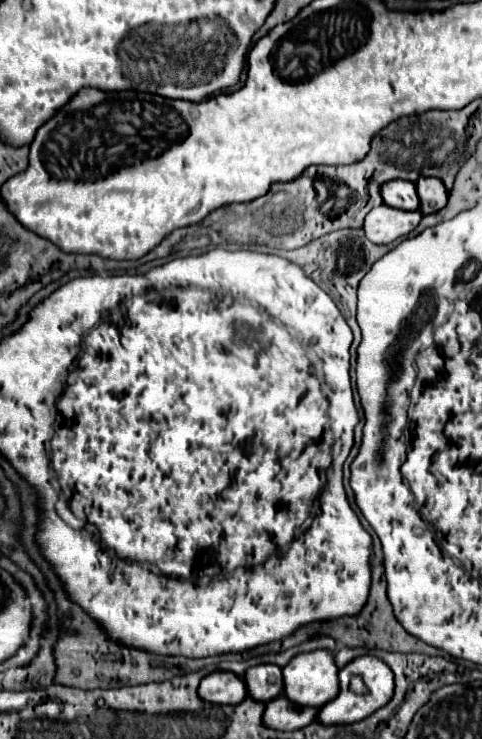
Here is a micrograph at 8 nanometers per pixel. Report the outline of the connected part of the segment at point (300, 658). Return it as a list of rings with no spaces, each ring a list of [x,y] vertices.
[[[315,649],[309,653],[295,655],[285,667],[283,667],[283,695],[295,701],[295,705],[311,705],[321,707],[329,703],[339,693],[339,667],[335,665],[335,657],[329,649]]]

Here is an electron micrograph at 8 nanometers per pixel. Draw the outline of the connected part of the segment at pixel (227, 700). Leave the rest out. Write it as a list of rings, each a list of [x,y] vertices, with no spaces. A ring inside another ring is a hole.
[[[213,671],[201,679],[199,695],[217,705],[237,705],[247,697],[247,687],[245,681],[231,671]]]

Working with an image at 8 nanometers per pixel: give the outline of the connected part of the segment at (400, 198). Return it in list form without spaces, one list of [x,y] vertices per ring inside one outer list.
[[[389,181],[389,185],[381,189],[381,195],[385,195],[385,205],[391,205],[395,209],[419,211],[421,207],[417,187],[411,181]]]

